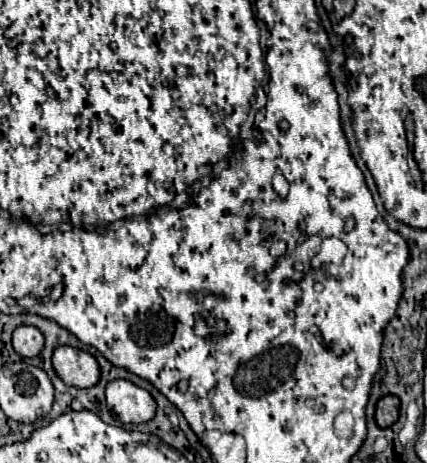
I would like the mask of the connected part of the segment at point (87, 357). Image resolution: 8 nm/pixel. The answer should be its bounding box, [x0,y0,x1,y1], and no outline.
[52,346,100,388]

